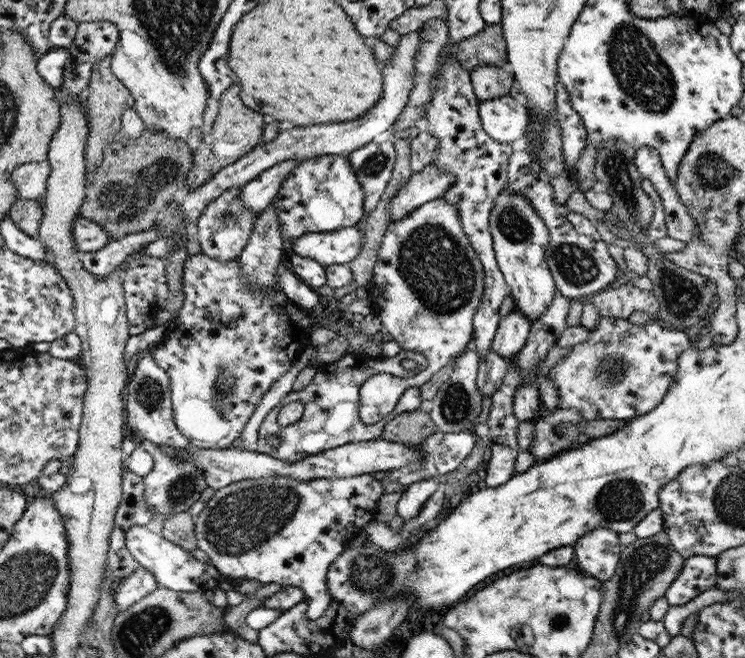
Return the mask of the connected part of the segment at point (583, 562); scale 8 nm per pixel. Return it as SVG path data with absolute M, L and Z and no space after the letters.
M599 528L583 534L573 544L582 572L601 581L614 576L621 555L619 534L607 528Z

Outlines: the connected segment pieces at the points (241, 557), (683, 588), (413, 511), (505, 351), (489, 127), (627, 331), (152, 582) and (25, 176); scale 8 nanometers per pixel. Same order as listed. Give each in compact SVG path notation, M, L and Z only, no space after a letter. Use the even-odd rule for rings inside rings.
M370 474L314 480L275 476L238 481L217 489L214 496L205 502L194 523L193 533L197 546L208 554L210 563L224 579L233 581L240 578L257 580L264 585L276 583L284 587L298 587L304 590L306 596L305 620L316 621L328 612L332 604L328 593L329 566L368 522L375 519L375 510L382 495L384 485Z
M716 556L685 557L680 575L665 596L670 607L688 604L716 583Z
M435 477L409 484L397 503L397 514L404 522L415 519L419 515L420 508L438 487L439 483Z
M514 307L508 315L500 319L491 350L502 358L511 358L525 345L531 329L531 321Z
M509 94L481 102L479 114L483 130L498 144L514 146L525 139L529 112Z
M600 316L597 325L590 330L588 340L570 347L564 359L556 363L545 378L556 384L560 397L558 407L578 409L588 421L627 420L654 410L676 377L680 355L691 346L684 329L662 327L655 317L643 324L635 324L629 318Z
M138 567L132 572L132 576L113 582L112 598L119 612L131 609L136 602L141 601L148 594L155 593L158 580L145 568Z
M48 160L22 165L12 174L12 183L18 190L18 196L27 199L37 199L47 193L47 183L50 180L52 166Z

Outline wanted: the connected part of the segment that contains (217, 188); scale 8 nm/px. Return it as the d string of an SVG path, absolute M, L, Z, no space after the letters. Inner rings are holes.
M420 30L412 31L402 35L395 51L384 66L384 88L380 102L368 110L368 114L356 118L354 122L340 122L340 124L318 124L318 126L294 126L293 130L287 132L285 128L281 129L278 137L270 143L260 142L251 153L246 154L240 161L221 169L206 184L190 190L186 199L179 203L179 207L184 210L184 218L188 223L186 226L194 227L199 214L202 214L207 202L213 201L220 193L227 188L240 187L248 184L258 174L262 174L270 168L274 168L280 162L288 160L306 160L318 156L318 154L340 154L349 155L351 152L360 149L362 146L373 142L374 138L386 131L391 131L394 123L400 118L404 107L408 104L408 97L414 86L414 64L412 60L420 48Z

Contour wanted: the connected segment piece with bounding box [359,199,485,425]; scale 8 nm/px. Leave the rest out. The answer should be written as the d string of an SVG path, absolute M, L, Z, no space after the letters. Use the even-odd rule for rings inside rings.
M436 199L425 202L406 218L388 225L368 285L368 299L374 308L372 313L380 317L384 331L389 332L402 349L424 355L428 362L424 370L408 379L390 374L368 378L359 390L359 417L364 424L376 424L391 414L406 389L422 387L472 341L473 318L483 295L485 270L462 230L458 209L446 199Z

